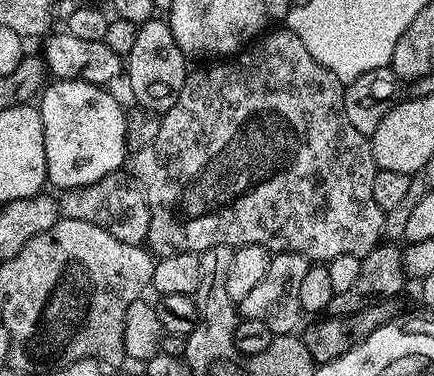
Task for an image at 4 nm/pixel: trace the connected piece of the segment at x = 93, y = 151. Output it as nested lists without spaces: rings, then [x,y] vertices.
[[[61,79],[59,81],[52,81],[45,86],[42,94],[38,99],[38,106],[40,108],[40,116],[42,117],[42,133],[46,141],[46,169],[48,170],[48,183],[51,186],[56,186],[56,189],[67,189],[70,187],[81,187],[82,185],[90,185],[94,181],[98,181],[107,175],[115,175],[121,170],[120,167],[125,166],[126,156],[129,154],[130,148],[128,146],[128,138],[126,137],[126,125],[128,124],[126,118],[125,108],[120,108],[120,103],[111,95],[111,90],[104,87],[96,87],[93,83],[83,83],[77,79]]]

